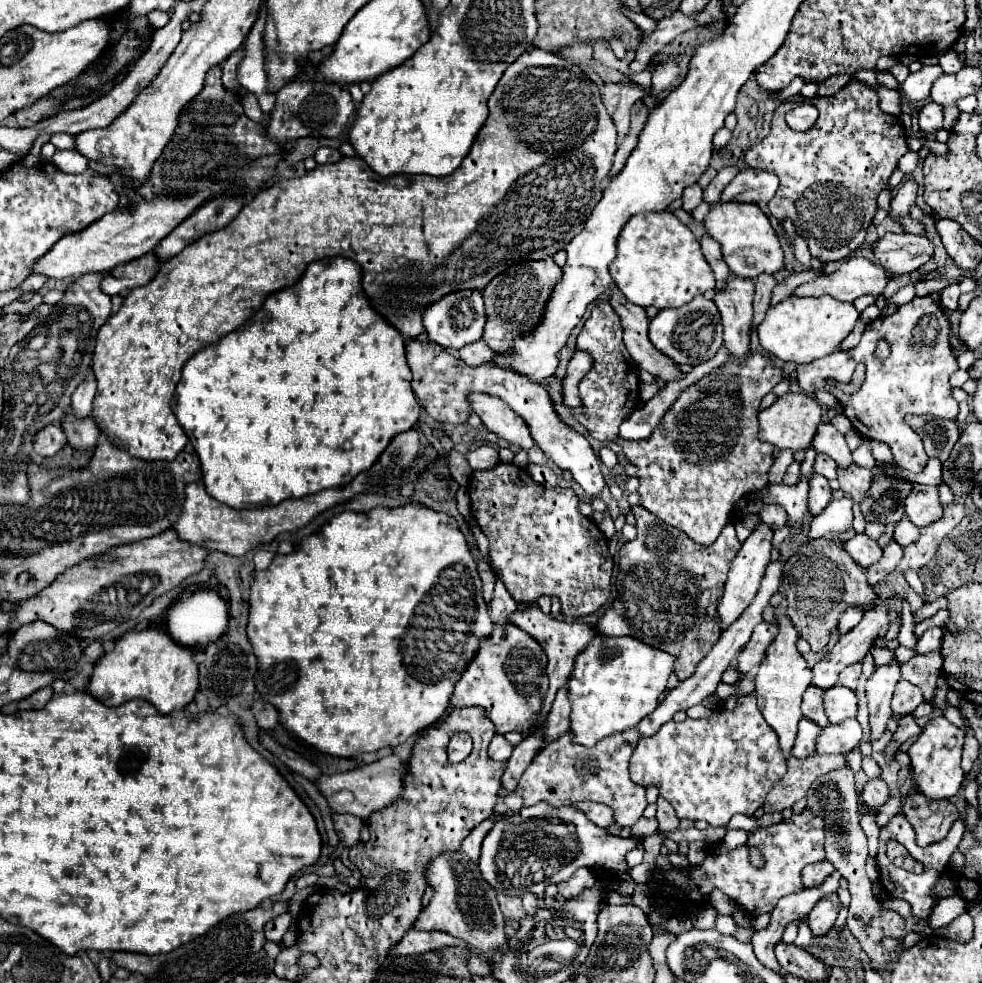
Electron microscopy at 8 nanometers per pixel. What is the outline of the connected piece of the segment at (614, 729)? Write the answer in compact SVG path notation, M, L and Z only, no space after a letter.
M631 636L595 638L589 642L585 652L575 658L575 668L569 680L569 700L573 708L571 730L575 734L575 742L595 746L595 742L607 736L637 726L657 708L659 696L673 674L673 664L675 658L671 658L671 654L647 646Z

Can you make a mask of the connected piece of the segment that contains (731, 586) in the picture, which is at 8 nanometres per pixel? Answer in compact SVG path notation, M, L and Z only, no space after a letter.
M759 520L755 524L755 530L751 532L751 536L743 542L739 554L731 562L729 580L725 584L723 598L717 604L717 614L721 618L721 630L727 630L741 616L741 612L751 604L751 600L755 598L757 588L759 588L759 582L763 578L763 572L765 572L765 568L767 568L767 564L771 560L771 540L773 540L773 528Z

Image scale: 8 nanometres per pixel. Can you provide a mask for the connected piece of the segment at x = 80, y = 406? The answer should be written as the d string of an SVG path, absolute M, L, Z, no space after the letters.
M89 370L87 372L87 378L79 384L79 388L75 390L75 396L73 396L73 414L75 418L85 418L91 414L91 404L93 404L93 396L95 396L95 376L93 372Z

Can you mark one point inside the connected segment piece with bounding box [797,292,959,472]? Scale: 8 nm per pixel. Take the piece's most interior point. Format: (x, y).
(914, 379)

